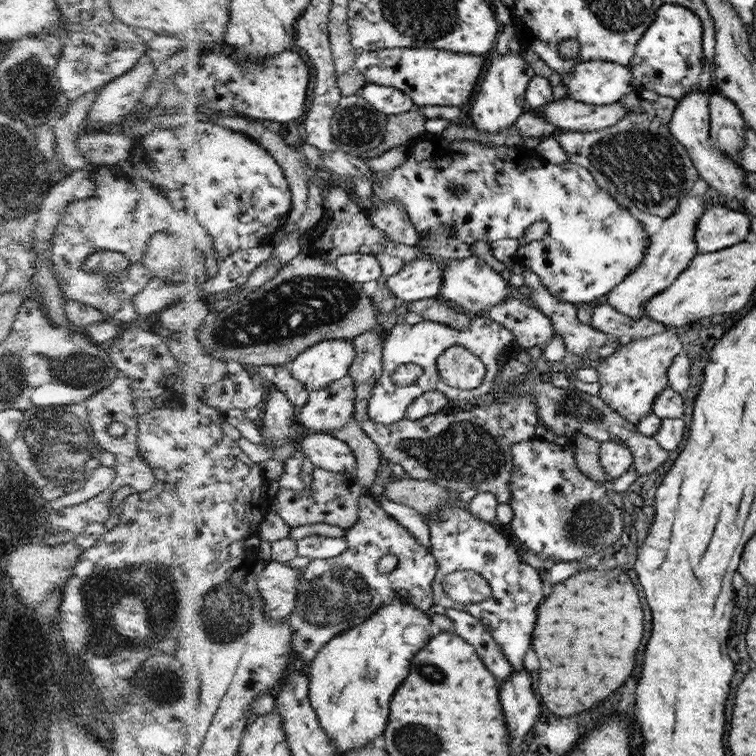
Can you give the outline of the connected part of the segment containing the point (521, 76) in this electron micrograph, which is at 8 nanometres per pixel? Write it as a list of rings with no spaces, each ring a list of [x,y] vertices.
[[[508,52],[502,55],[494,53],[490,59],[491,63],[487,65],[486,72],[483,73],[482,84],[479,84],[478,94],[475,100],[471,101],[470,109],[473,126],[485,134],[502,132],[516,125],[517,120],[527,109],[525,92],[535,75],[522,53]]]

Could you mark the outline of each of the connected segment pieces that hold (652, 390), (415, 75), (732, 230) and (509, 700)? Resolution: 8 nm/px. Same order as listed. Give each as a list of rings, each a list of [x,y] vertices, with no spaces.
[[[674,326],[665,327],[660,333],[623,341],[612,355],[599,359],[595,368],[598,372],[600,398],[634,425],[653,414],[654,400],[669,387],[669,368],[673,366],[673,359],[684,352],[678,336],[680,330]]]
[[[385,48],[379,51],[361,50],[358,53],[356,68],[368,76],[370,82],[390,85],[402,89],[408,96],[412,96],[418,107],[425,106],[460,106],[468,102],[472,96],[472,90],[480,78],[480,72],[484,68],[484,55],[458,54],[440,50],[438,48]]]
[[[708,204],[698,220],[696,241],[702,253],[721,251],[746,241],[748,236],[746,212],[732,210],[718,204]]]
[[[514,672],[508,684],[502,684],[502,708],[510,720],[510,740],[524,738],[540,714],[538,700],[530,686],[528,672]]]

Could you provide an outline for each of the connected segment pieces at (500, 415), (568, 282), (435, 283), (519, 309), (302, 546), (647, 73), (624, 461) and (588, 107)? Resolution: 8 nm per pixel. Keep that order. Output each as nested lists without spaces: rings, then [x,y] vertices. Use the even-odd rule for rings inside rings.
[[[377,331],[358,335],[355,339],[358,358],[349,375],[357,381],[356,417],[380,446],[383,458],[401,464],[411,478],[433,480],[456,494],[475,487],[478,492],[494,493],[500,505],[510,504],[512,493],[508,484],[514,471],[514,443],[532,439],[540,423],[534,398],[524,395],[506,404],[487,400],[482,406],[458,413],[444,409],[422,420],[406,418],[393,425],[378,423],[370,413],[374,390],[385,373],[385,341]]]
[[[427,134],[422,141],[423,145],[410,154],[402,168],[392,172],[392,178],[389,177],[380,186],[374,186],[376,194],[372,205],[371,202],[366,204],[369,211],[383,209],[385,203],[397,201],[412,216],[412,222],[423,237],[434,228],[448,228],[460,242],[471,245],[478,240],[491,243],[500,239],[522,238],[526,228],[544,220],[550,224],[548,236],[518,245],[515,265],[519,270],[534,272],[552,296],[577,306],[579,303],[588,305],[593,300],[602,301],[617,284],[641,266],[651,236],[640,220],[606,193],[581,165],[572,162],[550,164],[537,154],[535,148],[524,146],[486,146],[471,140],[460,140],[454,142],[451,152],[441,146],[439,136]],[[432,141],[439,143],[438,149],[434,148]]]
[[[432,258],[420,259],[388,279],[388,288],[392,288],[403,303],[440,297],[445,282],[444,269]]]
[[[514,294],[490,307],[488,317],[509,328],[520,348],[545,347],[556,333],[552,321],[537,309],[530,307]]]
[[[320,534],[303,537],[298,544],[299,556],[313,560],[336,558],[349,549],[349,539],[346,536],[332,538]]]
[[[663,3],[649,30],[642,35],[637,54],[627,66],[633,74],[633,84],[640,92],[654,91],[662,96],[674,97],[680,102],[690,92],[705,92],[714,87],[713,67],[705,60],[704,26],[697,13],[680,4]]]
[[[610,440],[600,444],[599,461],[609,480],[620,478],[633,466],[632,450],[622,440]]]
[[[565,96],[550,101],[536,113],[562,131],[594,132],[615,126],[626,115],[626,111],[620,102],[593,105]]]

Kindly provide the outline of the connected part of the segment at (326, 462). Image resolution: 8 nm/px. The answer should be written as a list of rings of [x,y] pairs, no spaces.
[[[313,433],[300,440],[300,453],[309,458],[314,468],[356,475],[358,458],[350,445],[332,433]]]

